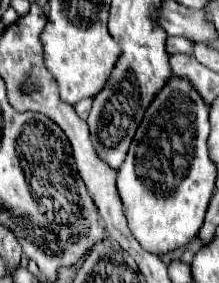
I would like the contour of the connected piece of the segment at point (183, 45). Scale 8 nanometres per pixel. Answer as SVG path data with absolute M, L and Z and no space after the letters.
M168 36L166 50L168 50L168 54L186 52L188 56L192 56L194 54L194 44L190 40L186 40L186 38L180 38L180 36Z

